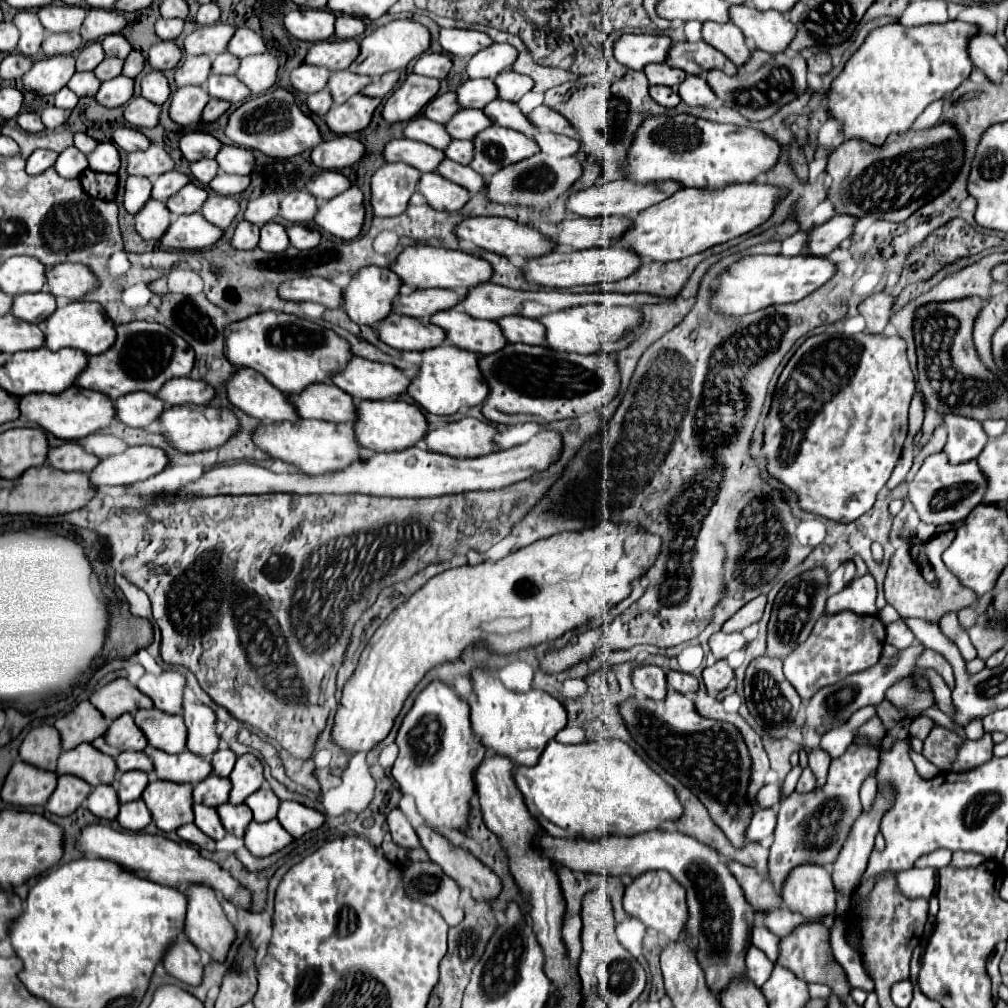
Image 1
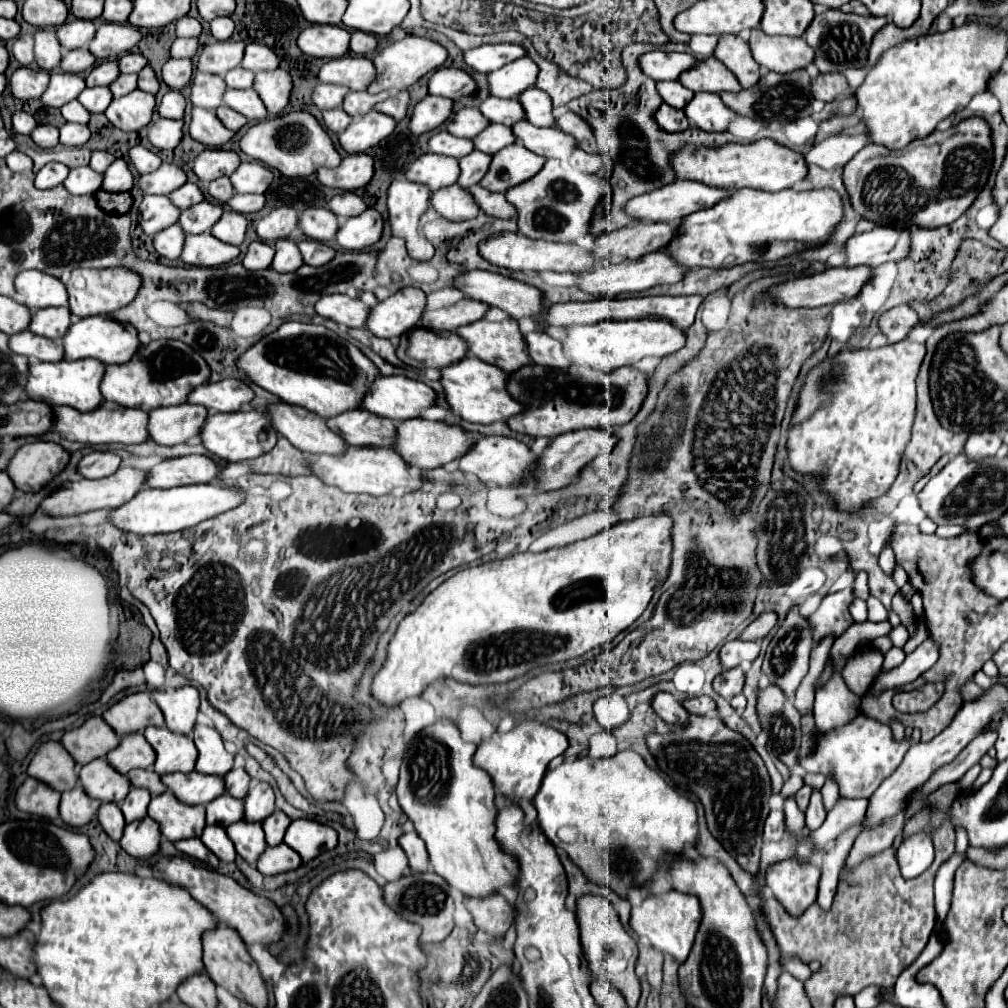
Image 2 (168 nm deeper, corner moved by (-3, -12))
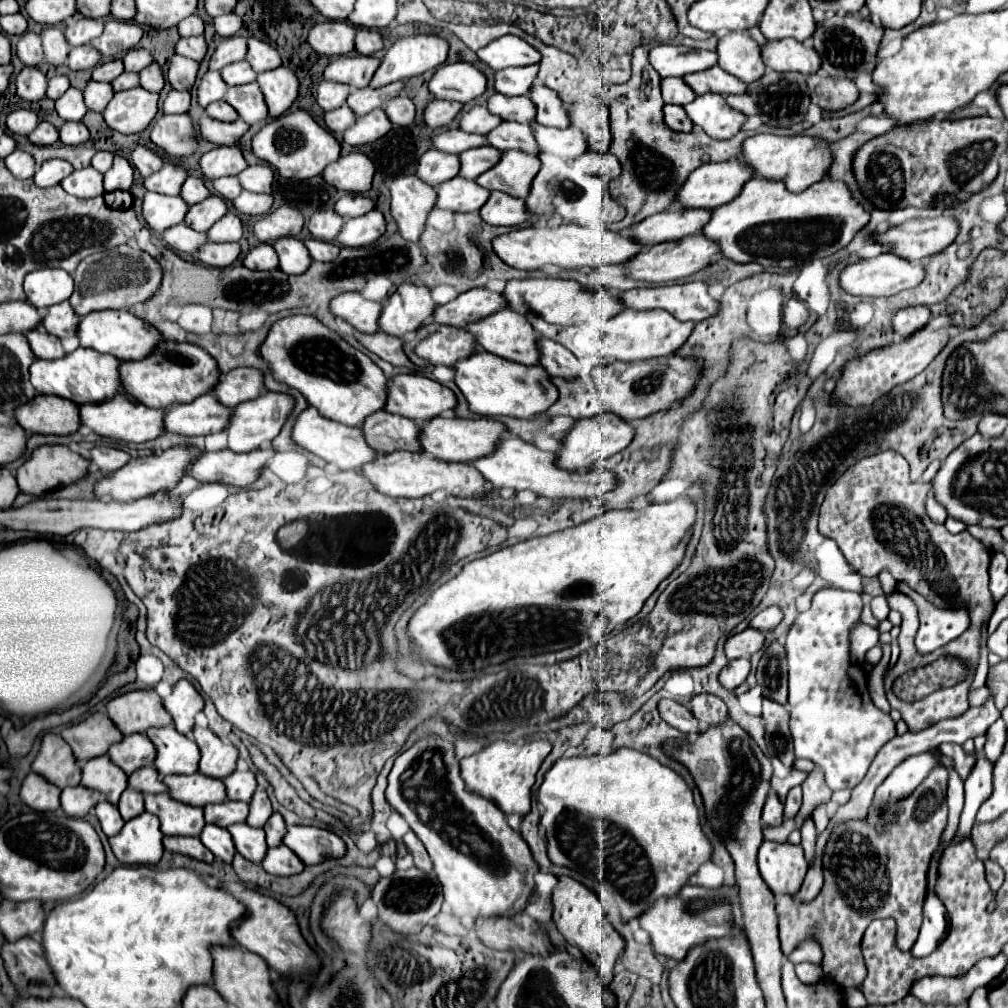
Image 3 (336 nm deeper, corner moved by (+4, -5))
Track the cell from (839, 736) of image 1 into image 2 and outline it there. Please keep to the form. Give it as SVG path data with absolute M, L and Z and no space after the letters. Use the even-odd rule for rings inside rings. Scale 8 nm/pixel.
M826 777L826 783L824 783L824 787L822 787L822 797L824 797L824 805L826 805L828 811L834 807L834 803L836 803L838 797L840 797L840 795L838 795L838 785L832 783L830 777Z

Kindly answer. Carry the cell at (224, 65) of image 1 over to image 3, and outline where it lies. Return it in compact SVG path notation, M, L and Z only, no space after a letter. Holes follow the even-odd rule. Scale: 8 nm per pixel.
M235 62L235 64L229 64L221 70L221 78L229 86L239 86L239 84L253 82L257 78L257 74L255 74L255 70L251 68L249 62Z

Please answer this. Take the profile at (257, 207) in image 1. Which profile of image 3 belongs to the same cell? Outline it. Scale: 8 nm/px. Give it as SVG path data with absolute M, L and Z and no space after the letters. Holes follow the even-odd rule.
M281 206L255 222L255 236L261 242L273 244L283 236L299 236L303 230L303 214L297 208Z

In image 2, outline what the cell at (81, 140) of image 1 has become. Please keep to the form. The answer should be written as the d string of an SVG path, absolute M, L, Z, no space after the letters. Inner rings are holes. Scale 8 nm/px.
M92 151L90 155L90 167L96 171L96 173L104 173L106 167L114 161L114 155L106 153L106 151Z

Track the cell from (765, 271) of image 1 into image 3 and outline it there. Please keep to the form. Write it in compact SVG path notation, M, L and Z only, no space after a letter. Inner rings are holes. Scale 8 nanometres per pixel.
M883 254L847 266L841 272L841 288L855 296L893 296L901 290L915 288L917 284L923 282L923 278L925 278L925 266L921 262L901 260L901 256L895 254Z

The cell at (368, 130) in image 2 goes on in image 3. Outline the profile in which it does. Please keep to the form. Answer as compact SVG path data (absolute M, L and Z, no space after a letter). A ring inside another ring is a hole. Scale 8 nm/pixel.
M377 108L369 114L357 118L357 122L343 132L343 142L347 142L349 146L371 144L371 142L379 140L381 136L385 136L391 128L393 128L393 124L389 122L387 114L381 108Z

